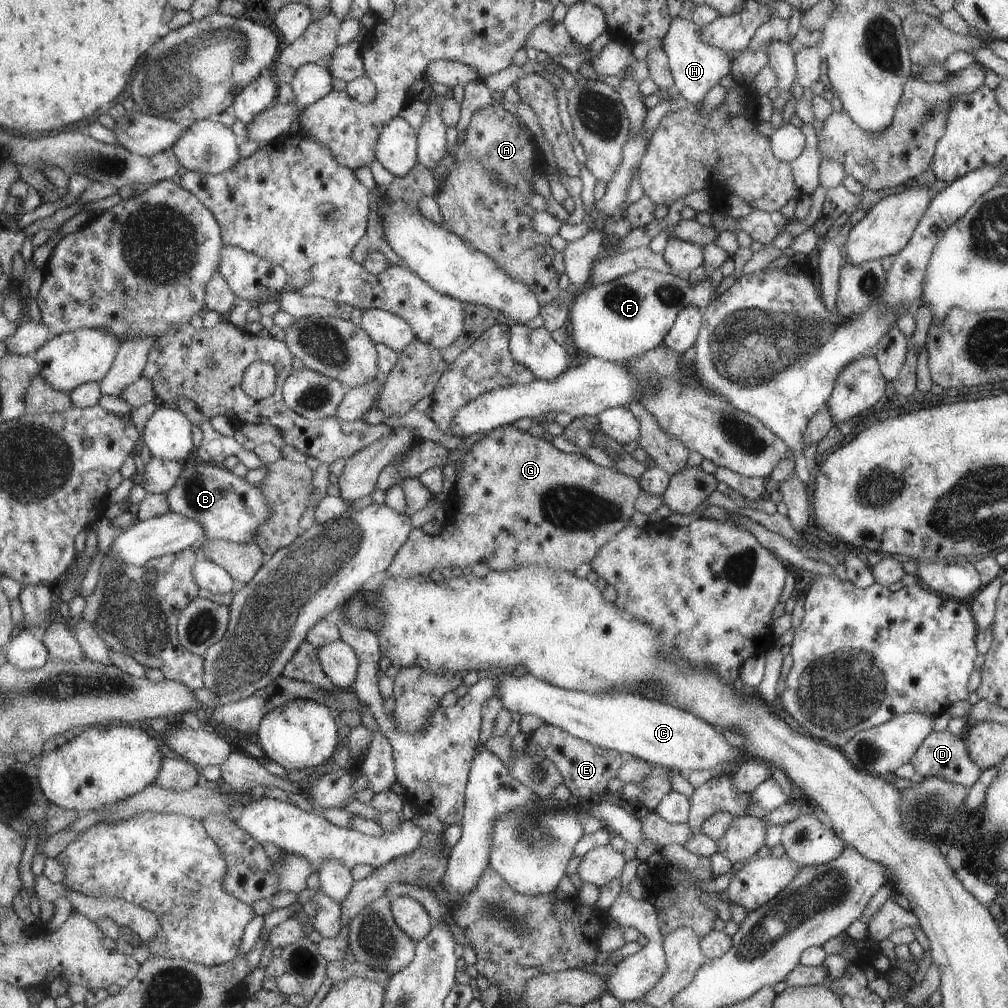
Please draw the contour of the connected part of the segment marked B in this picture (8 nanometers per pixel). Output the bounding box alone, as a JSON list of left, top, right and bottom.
[168,457,273,543]

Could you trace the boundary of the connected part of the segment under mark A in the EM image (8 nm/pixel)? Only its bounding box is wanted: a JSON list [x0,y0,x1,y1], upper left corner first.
[436,104,561,306]

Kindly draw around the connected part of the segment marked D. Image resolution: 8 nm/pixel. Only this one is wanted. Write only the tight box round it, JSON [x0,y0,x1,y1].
[909,731,982,788]

